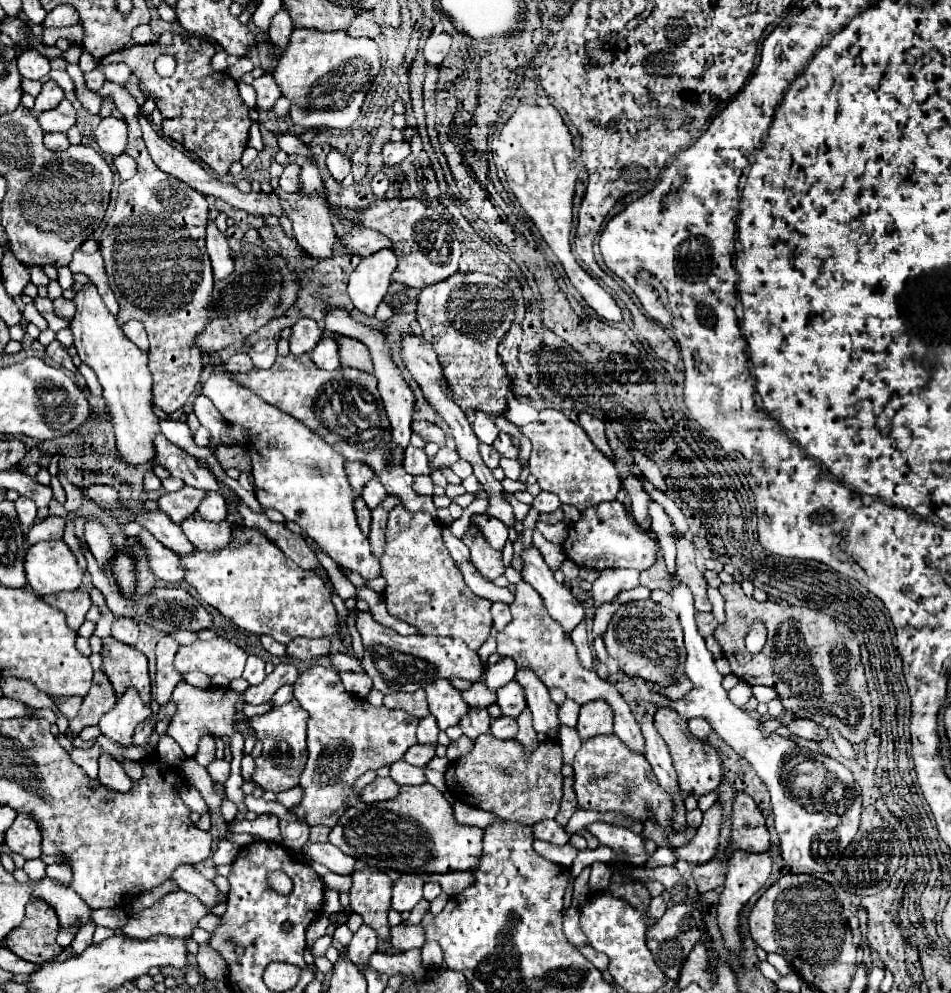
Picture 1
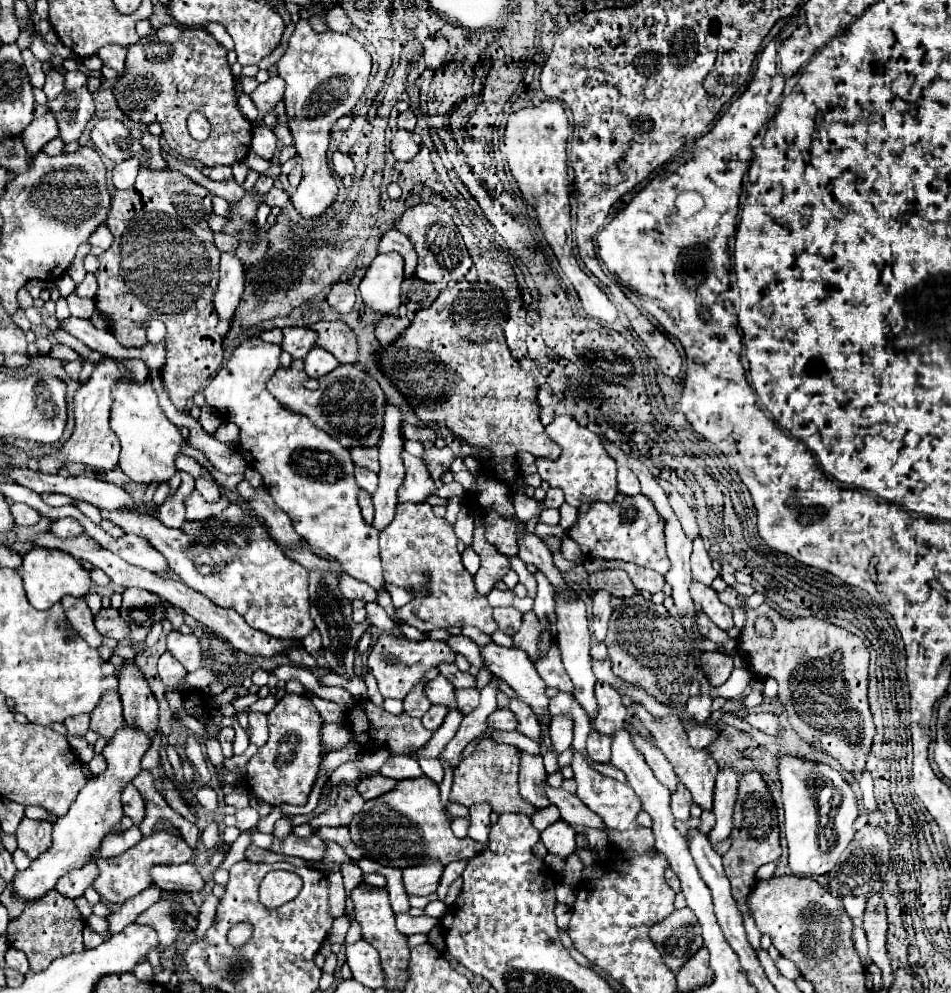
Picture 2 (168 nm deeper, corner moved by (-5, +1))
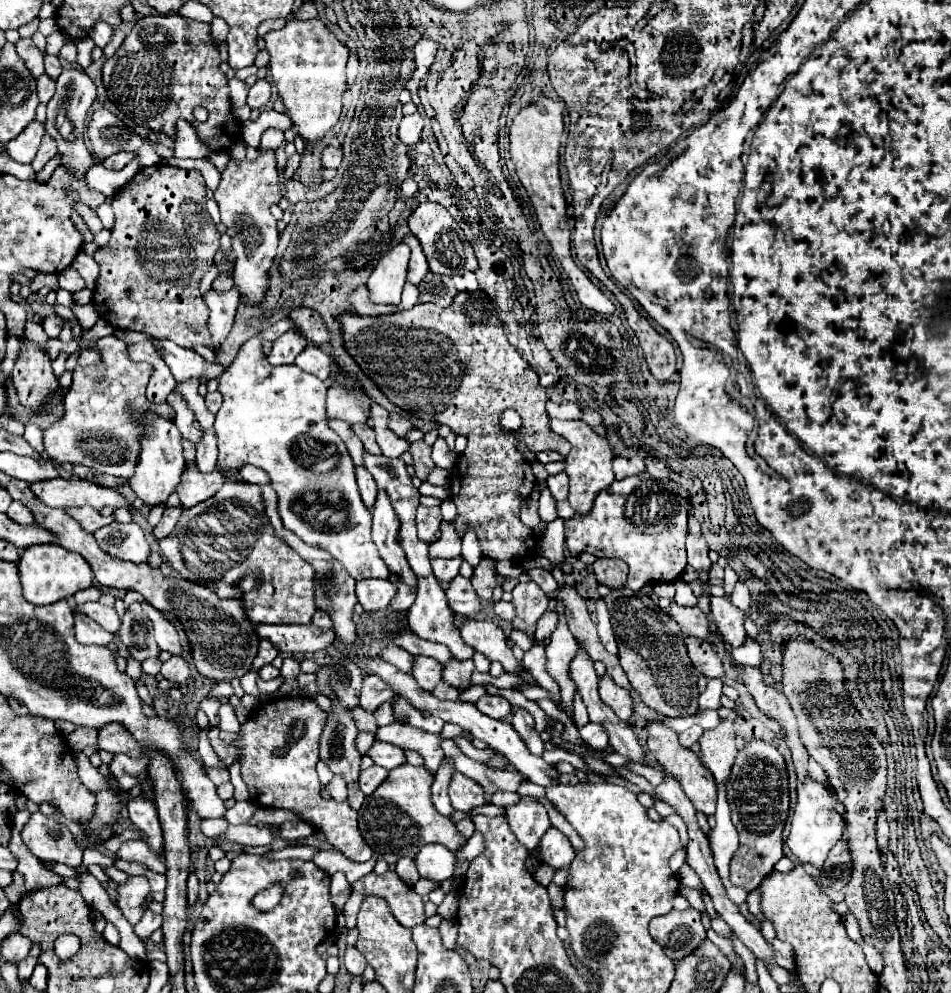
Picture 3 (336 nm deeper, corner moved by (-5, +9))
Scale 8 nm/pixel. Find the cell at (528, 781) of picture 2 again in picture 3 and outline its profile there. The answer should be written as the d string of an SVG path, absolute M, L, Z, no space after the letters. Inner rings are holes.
M521 797L521 801L507 809L507 823L517 841L533 853L539 847L543 833L551 827L547 811L533 797Z

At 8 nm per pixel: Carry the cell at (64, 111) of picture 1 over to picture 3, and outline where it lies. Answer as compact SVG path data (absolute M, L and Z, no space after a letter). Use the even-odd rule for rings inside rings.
M33 121L19 137L15 137L13 141L9 141L5 145L5 151L17 163L31 163L39 149L43 135L45 135L45 127L37 121Z

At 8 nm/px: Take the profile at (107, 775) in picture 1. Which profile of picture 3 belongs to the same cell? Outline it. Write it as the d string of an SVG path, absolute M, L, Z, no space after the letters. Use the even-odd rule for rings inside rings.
M139 795L137 799L129 799L129 817L133 821L135 827L139 827L149 839L147 845L149 849L155 849L161 853L165 853L163 849L163 831L159 825L159 817L157 817L157 809L151 801L145 801L143 795Z

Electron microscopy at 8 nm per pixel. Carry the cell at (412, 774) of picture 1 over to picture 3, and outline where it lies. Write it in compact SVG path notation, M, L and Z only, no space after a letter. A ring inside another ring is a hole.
M375 741L371 745L371 749L367 751L367 755L375 761L375 765L385 767L385 769L395 769L399 765L405 763L405 755L403 749L385 741Z

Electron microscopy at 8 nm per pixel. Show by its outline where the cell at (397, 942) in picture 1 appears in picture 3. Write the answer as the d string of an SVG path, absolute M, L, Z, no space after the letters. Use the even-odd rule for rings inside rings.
M387 871L381 877L375 873L369 873L353 883L353 891L349 901L343 907L345 919L347 919L347 929L355 927L359 907L367 895L377 895L385 897L385 901L391 907L393 917L403 925L403 927L415 927L425 923L425 913L423 913L423 901L421 895L413 891L413 887L405 885L395 871Z

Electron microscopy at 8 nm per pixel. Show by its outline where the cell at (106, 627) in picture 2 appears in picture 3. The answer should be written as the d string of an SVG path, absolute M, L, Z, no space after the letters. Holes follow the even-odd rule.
M83 603L83 605L75 607L75 613L83 613L87 617L91 617L93 621L97 621L109 633L117 633L119 631L121 619L119 619L119 615L115 613L113 607L105 607L101 603Z

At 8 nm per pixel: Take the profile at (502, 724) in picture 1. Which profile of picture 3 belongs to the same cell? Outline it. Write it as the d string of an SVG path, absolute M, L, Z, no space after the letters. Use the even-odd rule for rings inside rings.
M493 695L481 697L481 699L475 703L475 707L477 707L481 713L487 713L487 717L495 717L495 719L505 719L505 717L513 711L513 707L509 705L507 699L503 699L503 697L493 697Z

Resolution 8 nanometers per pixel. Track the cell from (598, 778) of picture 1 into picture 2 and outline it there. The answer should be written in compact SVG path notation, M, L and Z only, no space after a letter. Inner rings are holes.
M591 731L587 737L587 755L595 763L609 763L611 757L611 737Z

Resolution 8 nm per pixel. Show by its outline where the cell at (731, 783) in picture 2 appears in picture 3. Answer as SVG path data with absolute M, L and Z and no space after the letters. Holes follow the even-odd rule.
M719 709L721 723L705 731L703 737L699 739L701 751L699 757L703 759L703 765L713 773L717 783L727 783L735 755L737 755L737 745L735 745L735 733L733 733L733 711L727 715L727 711Z

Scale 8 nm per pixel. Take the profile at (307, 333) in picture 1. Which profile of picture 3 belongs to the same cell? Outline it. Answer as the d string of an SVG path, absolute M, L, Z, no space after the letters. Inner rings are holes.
M285 333L281 335L273 347L271 347L271 353L267 357L267 361L271 365L291 365L295 361L295 357L307 347L307 339L301 335L301 333Z

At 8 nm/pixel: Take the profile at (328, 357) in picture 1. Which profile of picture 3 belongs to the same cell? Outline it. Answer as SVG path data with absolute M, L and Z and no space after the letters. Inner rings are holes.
M309 345L309 347L305 347L305 349L297 355L295 365L301 367L303 371L307 371L307 373L317 375L319 379L327 379L327 377L329 377L331 359L329 359L329 355L327 355L323 349Z

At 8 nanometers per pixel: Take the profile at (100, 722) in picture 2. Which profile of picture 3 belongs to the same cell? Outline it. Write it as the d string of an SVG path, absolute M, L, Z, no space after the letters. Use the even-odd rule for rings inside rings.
M105 725L103 729L99 729L99 747L103 751L109 751L111 755L125 753L129 757L139 757L143 751L131 737L131 733L123 729L123 725Z

